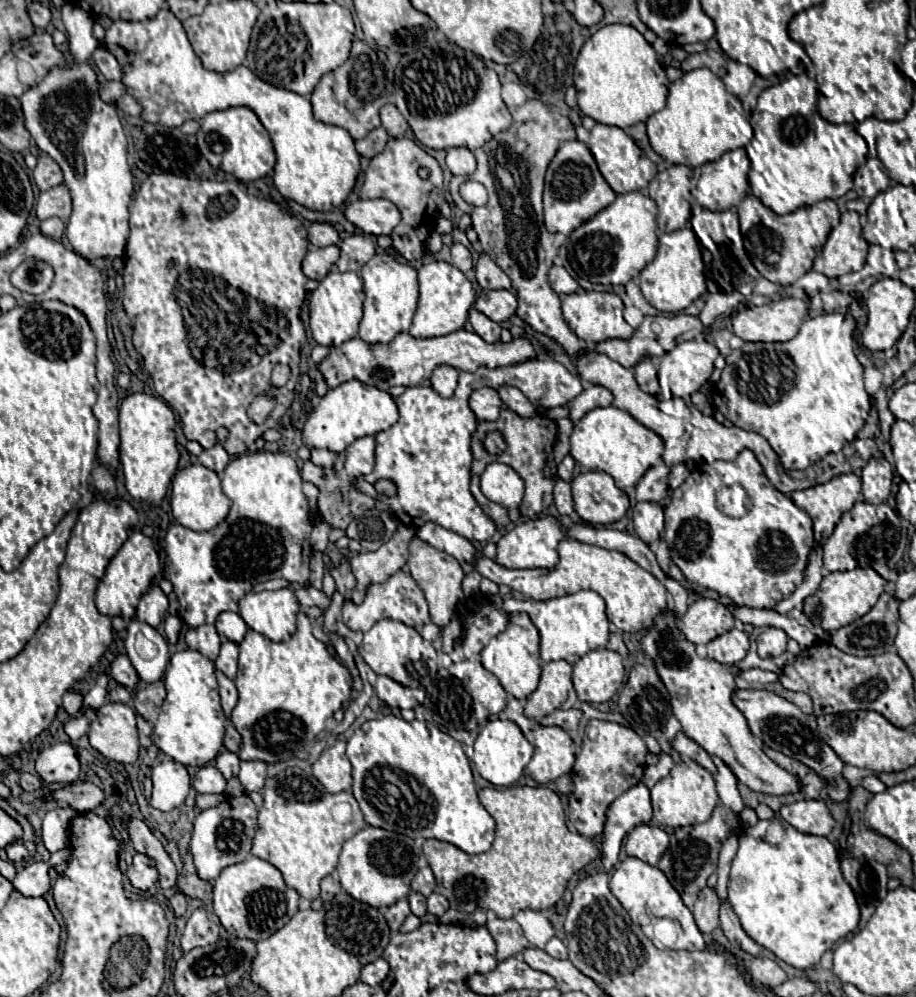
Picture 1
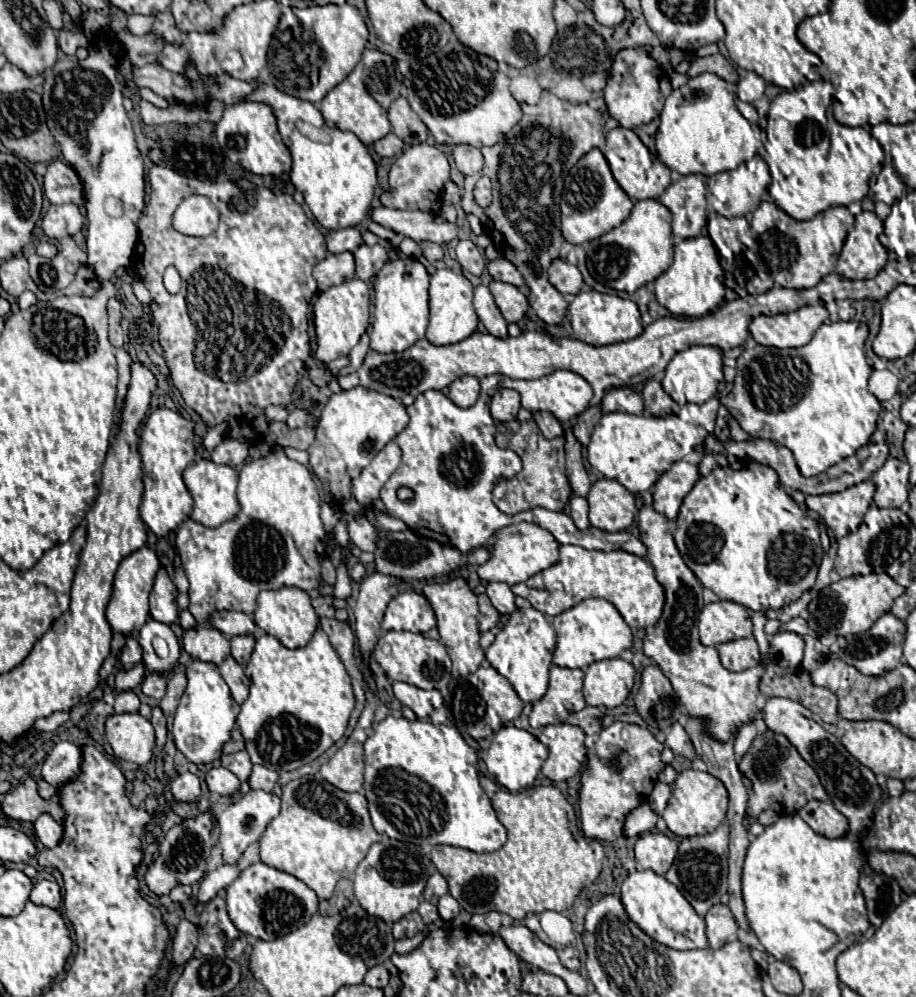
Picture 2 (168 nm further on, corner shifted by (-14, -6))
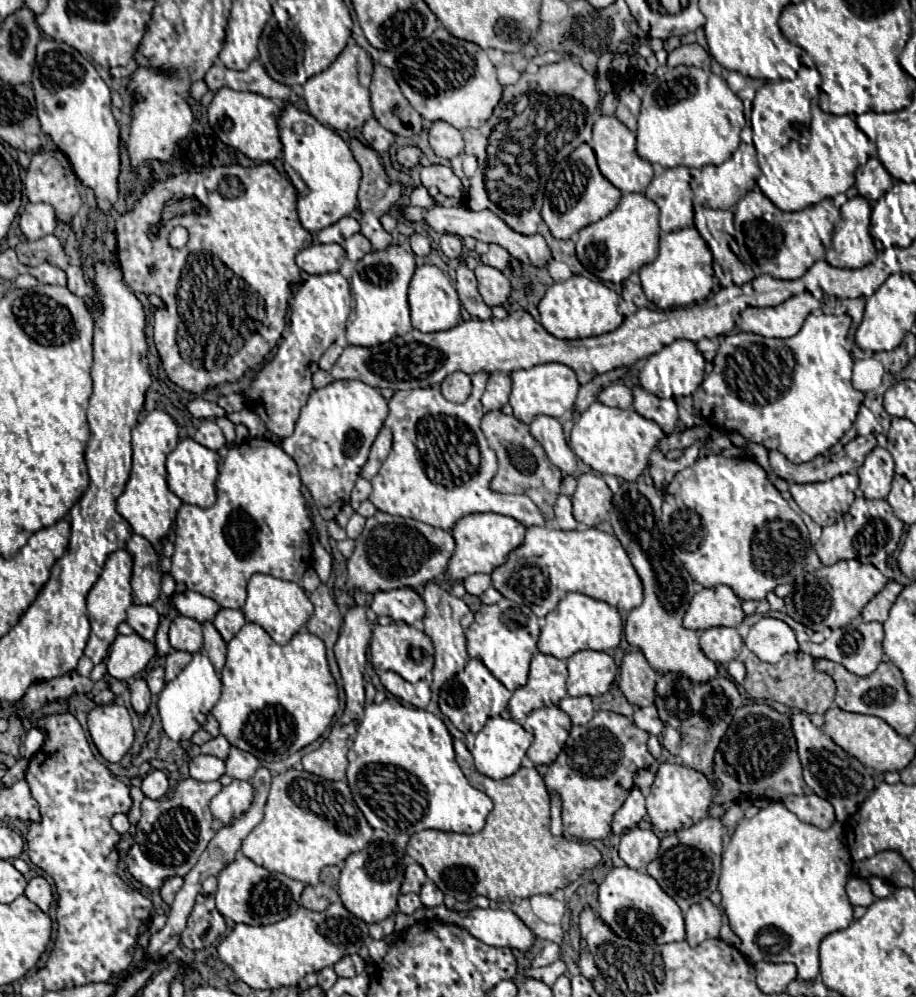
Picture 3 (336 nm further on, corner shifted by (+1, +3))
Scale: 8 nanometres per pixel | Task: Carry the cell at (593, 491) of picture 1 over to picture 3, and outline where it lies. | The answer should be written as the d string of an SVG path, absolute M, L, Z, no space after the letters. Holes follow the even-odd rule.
M586 473L578 477L576 493L572 495L574 519L586 527L600 525L612 509L612 491L602 475Z

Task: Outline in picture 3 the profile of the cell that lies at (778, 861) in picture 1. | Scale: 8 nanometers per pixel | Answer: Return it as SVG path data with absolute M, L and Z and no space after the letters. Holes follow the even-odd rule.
M782 803L764 805L754 817L742 819L730 837L722 853L722 875L720 875L720 893L722 907L730 921L732 931L742 939L742 955L748 961L780 961L793 963L798 969L798 979L814 981L820 975L818 947L820 941L840 929L846 929L852 923L852 905L844 891L846 881L850 877L850 851L844 839L844 827L834 823L830 829L822 831L814 825L802 823L792 811L788 811ZM774 927L784 935L780 953L772 953L770 949L762 949L758 943L752 943L752 937L758 939L760 933Z

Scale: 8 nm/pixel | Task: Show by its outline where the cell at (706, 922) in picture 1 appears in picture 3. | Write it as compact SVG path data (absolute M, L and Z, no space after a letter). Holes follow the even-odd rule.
M704 899L700 903L694 903L686 911L686 941L696 947L698 943L718 937L720 925L722 925L722 911L710 901Z

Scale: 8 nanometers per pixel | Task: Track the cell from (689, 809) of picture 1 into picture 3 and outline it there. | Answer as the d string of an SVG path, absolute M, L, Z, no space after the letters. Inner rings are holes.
M660 763L656 771L656 779L650 787L650 793L646 797L646 809L652 825L660 831L678 831L684 827L692 827L700 819L708 815L708 809L712 805L712 799L716 795L716 789L712 787L710 779L694 771L686 765L676 765L676 763Z

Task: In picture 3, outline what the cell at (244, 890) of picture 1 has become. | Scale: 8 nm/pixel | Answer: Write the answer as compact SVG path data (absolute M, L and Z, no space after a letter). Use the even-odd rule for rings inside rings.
M240 857L228 863L218 875L218 891L216 891L216 907L218 911L232 919L234 923L246 925L270 925L278 923L296 913L300 907L300 895L304 885L294 881L282 873L272 873L248 857Z

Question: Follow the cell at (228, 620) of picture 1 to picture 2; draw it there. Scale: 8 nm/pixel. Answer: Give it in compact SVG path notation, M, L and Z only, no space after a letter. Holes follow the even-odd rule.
M215 612L209 624L223 632L227 638L233 638L237 634L255 634L257 630L255 622L243 612Z

